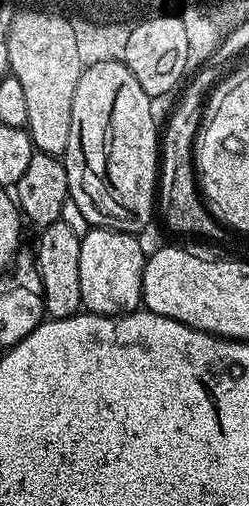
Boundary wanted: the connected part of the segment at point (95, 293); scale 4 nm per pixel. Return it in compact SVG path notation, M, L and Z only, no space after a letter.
M100 226L88 229L80 237L81 300L83 310L93 314L118 316L140 309L143 300L143 264L145 249L136 235L106 230Z

